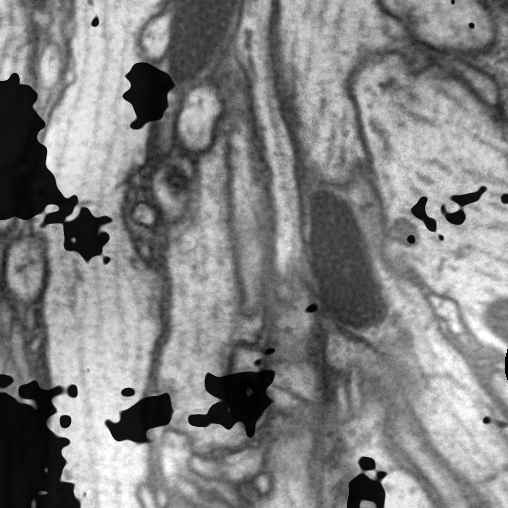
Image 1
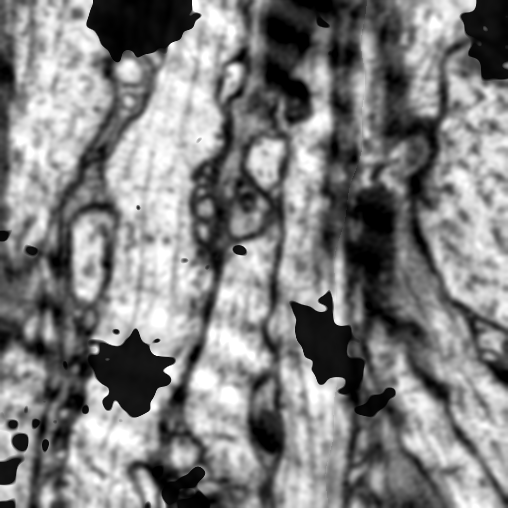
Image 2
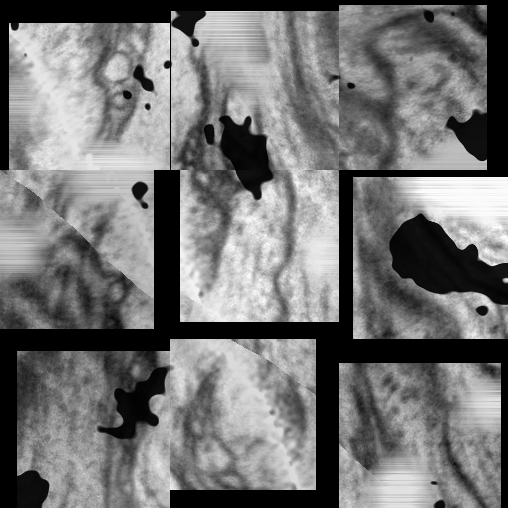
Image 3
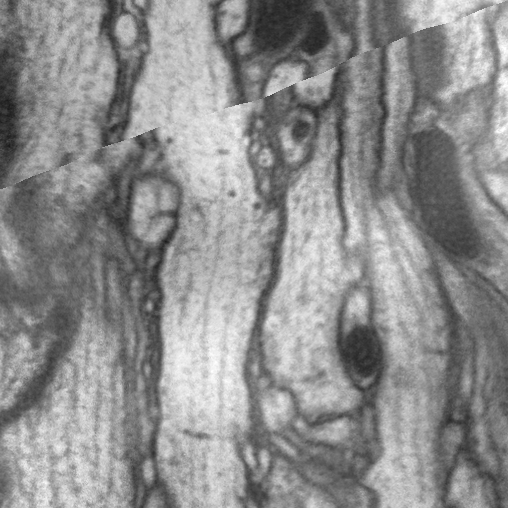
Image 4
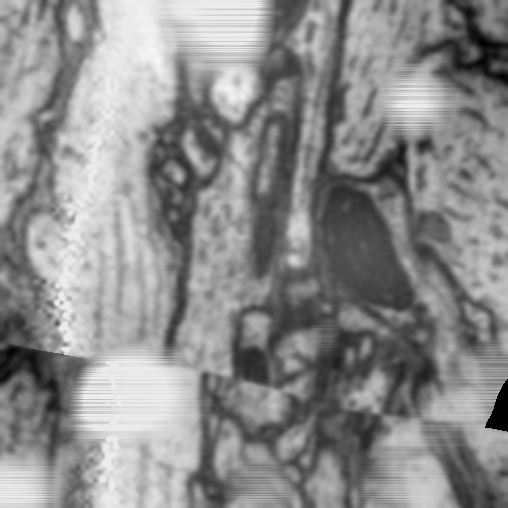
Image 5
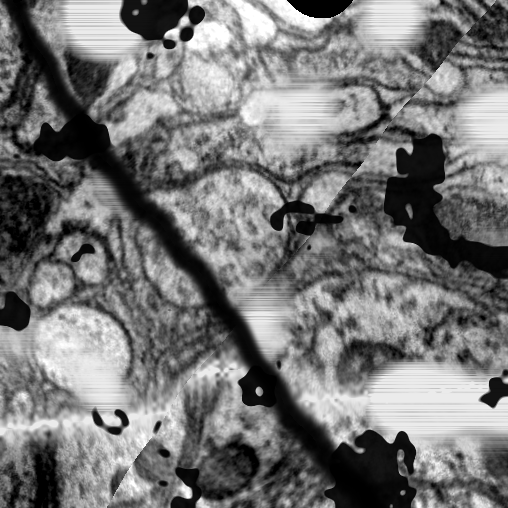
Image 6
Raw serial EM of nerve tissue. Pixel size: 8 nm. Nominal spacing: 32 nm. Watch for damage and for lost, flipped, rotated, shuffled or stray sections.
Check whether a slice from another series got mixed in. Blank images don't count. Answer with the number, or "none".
6

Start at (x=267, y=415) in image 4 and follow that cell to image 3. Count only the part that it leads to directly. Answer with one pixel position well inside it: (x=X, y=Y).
(x=210, y=458)

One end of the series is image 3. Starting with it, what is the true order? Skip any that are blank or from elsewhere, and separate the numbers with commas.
3, 2, 4, 1, 5

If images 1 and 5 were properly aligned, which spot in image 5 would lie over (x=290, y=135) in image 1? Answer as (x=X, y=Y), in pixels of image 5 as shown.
(x=327, y=130)

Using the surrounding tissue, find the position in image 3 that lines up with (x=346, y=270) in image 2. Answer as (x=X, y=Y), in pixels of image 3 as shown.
(x=359, y=274)

